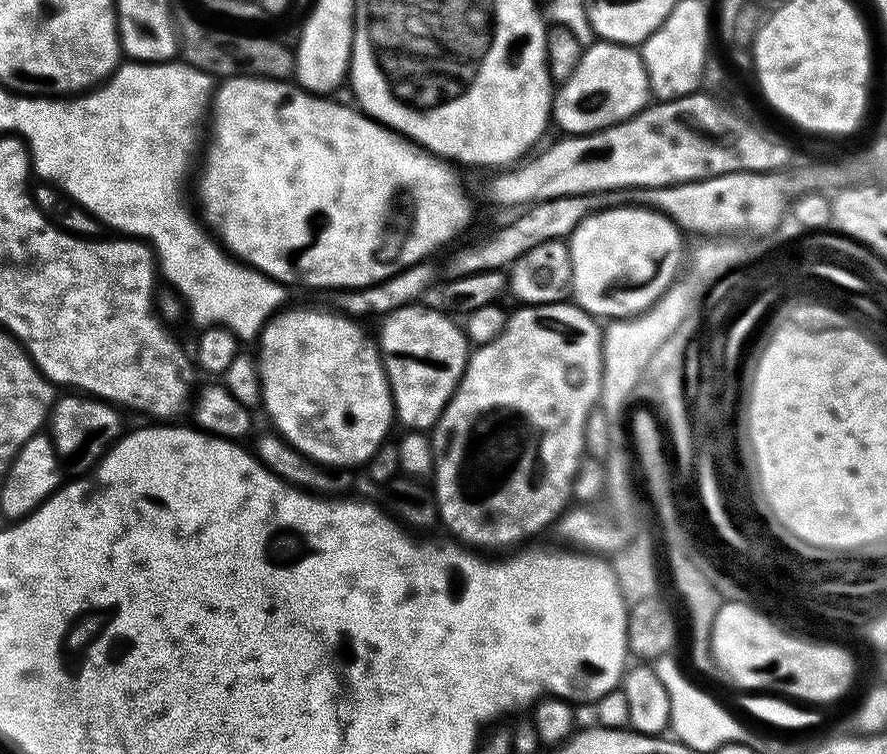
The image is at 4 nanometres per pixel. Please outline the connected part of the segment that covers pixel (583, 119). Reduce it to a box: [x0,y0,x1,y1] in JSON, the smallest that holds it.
[552,40,650,134]

